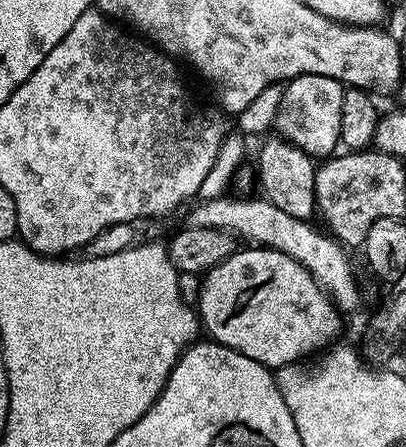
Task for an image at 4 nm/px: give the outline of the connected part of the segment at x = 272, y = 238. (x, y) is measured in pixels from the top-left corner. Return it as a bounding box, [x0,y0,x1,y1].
[191,196,360,315]

